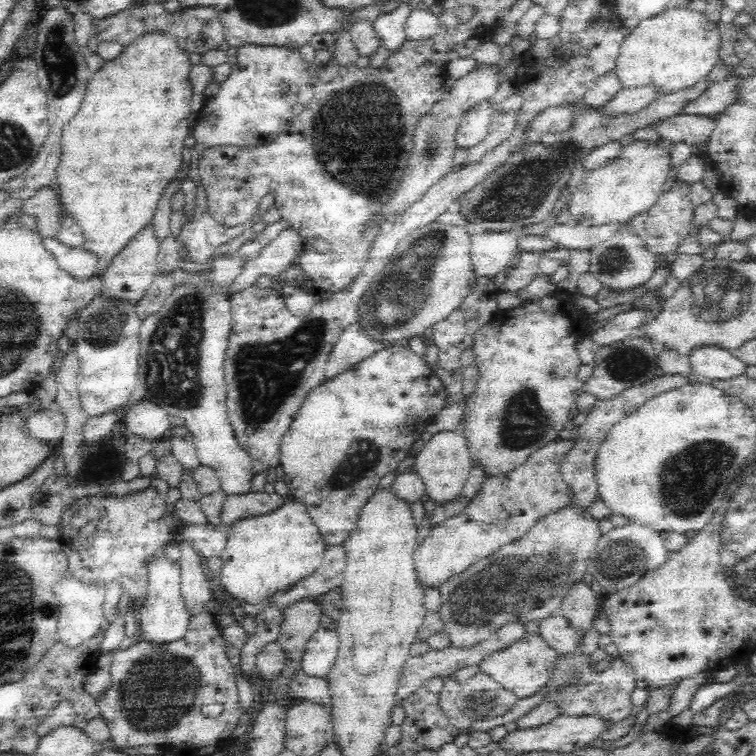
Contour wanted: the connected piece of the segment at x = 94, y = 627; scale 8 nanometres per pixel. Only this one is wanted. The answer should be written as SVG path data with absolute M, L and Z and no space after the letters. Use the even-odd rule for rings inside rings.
M67 575L62 580L54 583L53 593L55 594L60 610L58 610L58 624L56 624L57 643L66 648L76 648L80 644L99 634L102 623L105 622L103 615L103 602L105 597L105 587L88 586L74 576Z

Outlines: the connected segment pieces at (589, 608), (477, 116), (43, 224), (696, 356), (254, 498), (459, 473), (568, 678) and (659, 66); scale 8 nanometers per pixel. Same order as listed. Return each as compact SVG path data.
M583 579L576 580L569 584L561 606L550 615L562 614L575 628L590 630L591 623L596 619L599 596L592 591L592 588Z
M487 101L472 107L462 115L454 135L456 149L470 151L483 140L494 110L495 107Z
M49 185L44 186L32 198L28 198L24 202L22 209L36 217L42 235L55 236L55 230L58 228L59 220L64 213L61 210L59 197Z
M702 346L694 350L689 359L693 375L704 380L734 380L740 378L747 367L740 359L734 358L731 351L715 346Z
M252 492L244 497L227 496L224 504L223 522L227 528L238 520L264 517L283 508L291 500L292 497L288 493L278 494L278 492L274 494Z
M442 431L428 443L420 445L415 452L415 475L424 485L428 501L436 507L445 506L460 496L464 484L472 474L466 441L457 432Z
M576 650L563 655L556 664L550 684L543 690L548 699L556 699L562 707L562 716L591 716L605 724L624 722L632 712L632 692L636 690L636 675L630 663L622 658L609 658L605 671L596 672L588 665L588 656Z
M669 10L654 18L642 20L636 28L633 28L632 33L626 36L617 59L614 76L618 79L620 88L626 91L646 87L646 89L654 89L656 98L678 95L695 88L707 79L707 75L716 66L720 45L721 32L718 24L706 23L692 10Z

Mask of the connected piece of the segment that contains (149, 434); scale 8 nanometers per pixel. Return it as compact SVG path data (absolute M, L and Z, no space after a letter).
M142 400L136 405L131 405L124 417L126 433L144 440L162 439L167 436L167 430L172 427L167 415L167 412L157 404Z

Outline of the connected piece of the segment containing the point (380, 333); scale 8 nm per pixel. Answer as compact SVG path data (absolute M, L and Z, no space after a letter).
M441 220L439 222L434 221L429 228L418 228L414 234L410 234L410 236L406 236L404 240L401 240L395 253L390 257L386 266L374 277L374 280L369 284L366 292L364 292L364 296L357 306L357 323L359 324L360 331L364 332L366 336L371 337L375 341L385 343L386 346L405 344L412 338L422 338L423 332L430 330L436 322L446 318L446 316L448 316L457 306L460 306L460 303L466 298L466 294L470 292L474 281L477 279L471 269L471 235L472 233L464 227L444 223Z

